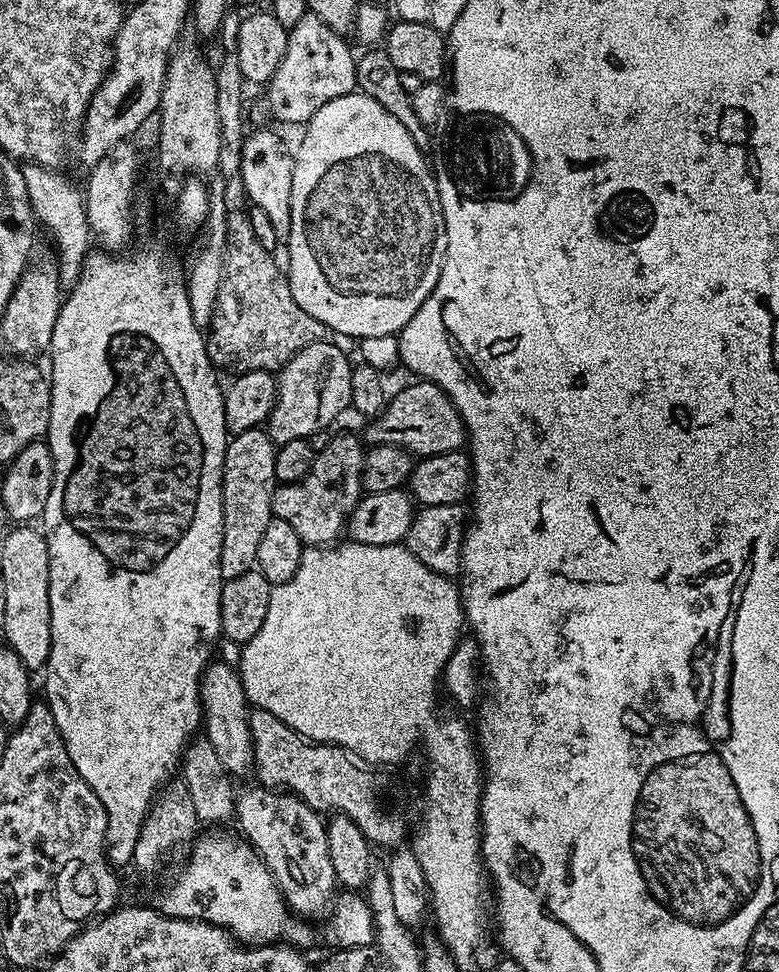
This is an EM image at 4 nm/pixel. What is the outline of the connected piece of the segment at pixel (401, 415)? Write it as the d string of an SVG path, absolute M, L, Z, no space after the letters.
M412 382L409 388L393 395L384 405L379 416L367 421L368 429L362 432L369 445L389 444L404 448L413 457L437 456L447 452L459 452L465 447L466 433L460 412L437 384Z

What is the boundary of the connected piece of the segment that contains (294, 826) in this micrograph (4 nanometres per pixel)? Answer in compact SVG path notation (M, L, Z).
M255 787L237 795L234 820L240 823L239 835L264 859L285 902L297 916L323 917L338 892L334 866L330 862L330 845L326 843L325 817L291 792Z

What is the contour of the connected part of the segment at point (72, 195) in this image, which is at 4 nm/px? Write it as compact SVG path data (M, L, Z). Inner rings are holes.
M27 163L22 169L23 181L26 184L26 194L30 199L31 212L36 220L46 224L51 230L51 236L56 240L56 261L59 266L60 284L63 289L70 290L81 276L84 259L92 246L92 235L89 230L89 218L86 214L84 197L81 189L74 188L62 175L53 169L47 169L40 164Z

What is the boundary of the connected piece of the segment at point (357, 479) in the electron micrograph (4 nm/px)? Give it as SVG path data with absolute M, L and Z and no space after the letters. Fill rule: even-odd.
M348 432L333 435L330 446L316 454L310 470L298 484L280 484L274 490L273 517L294 526L298 538L306 546L331 546L345 535L348 515L356 509L365 491L363 466L366 448L361 437L356 436Z

